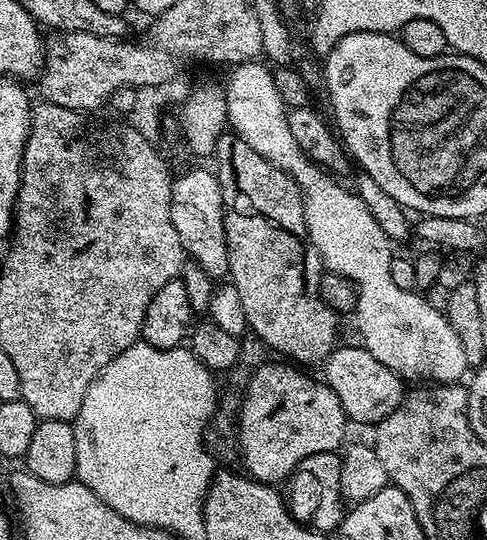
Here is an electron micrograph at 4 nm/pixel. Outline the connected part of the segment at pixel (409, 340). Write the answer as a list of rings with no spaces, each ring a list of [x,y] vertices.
[[[250,60],[246,63],[237,64],[231,71],[233,71],[230,75],[230,79],[228,83],[224,85],[224,90],[226,93],[226,118],[227,124],[229,128],[233,131],[233,134],[238,136],[239,140],[247,144],[250,149],[253,149],[260,156],[264,157],[265,160],[271,161],[272,164],[276,165],[282,172],[286,174],[290,174],[294,183],[300,188],[302,193],[302,200],[304,201],[304,211],[305,211],[305,225],[306,225],[306,233],[309,244],[313,247],[313,250],[317,253],[323,268],[330,272],[331,274],[340,275],[349,279],[355,285],[355,291],[357,293],[357,305],[354,310],[354,317],[356,317],[356,325],[358,327],[358,331],[360,333],[361,344],[366,349],[366,351],[372,353],[375,357],[376,361],[380,361],[382,365],[388,366],[388,368],[392,369],[396,372],[400,377],[410,379],[418,379],[414,381],[429,381],[432,383],[455,383],[461,382],[467,371],[469,370],[470,364],[467,361],[467,358],[464,354],[464,347],[460,343],[460,339],[456,335],[456,331],[452,329],[451,323],[446,319],[446,316],[443,312],[438,311],[432,308],[432,305],[428,304],[428,301],[425,299],[423,294],[419,292],[408,291],[404,289],[400,289],[398,285],[393,282],[392,273],[391,273],[391,261],[394,258],[394,249],[393,244],[389,241],[387,235],[385,235],[384,231],[382,231],[380,225],[378,225],[378,221],[374,217],[372,217],[372,213],[368,211],[368,207],[364,204],[363,201],[359,198],[356,192],[353,190],[346,190],[342,186],[338,185],[338,182],[331,174],[328,174],[323,168],[318,166],[317,163],[311,162],[308,159],[307,155],[304,153],[302,149],[300,149],[300,145],[296,142],[296,137],[292,134],[292,129],[289,128],[288,124],[288,115],[289,108],[286,107],[285,103],[282,101],[282,97],[278,91],[278,87],[276,87],[273,70],[270,67],[266,67],[261,64],[262,62],[257,60]]]

